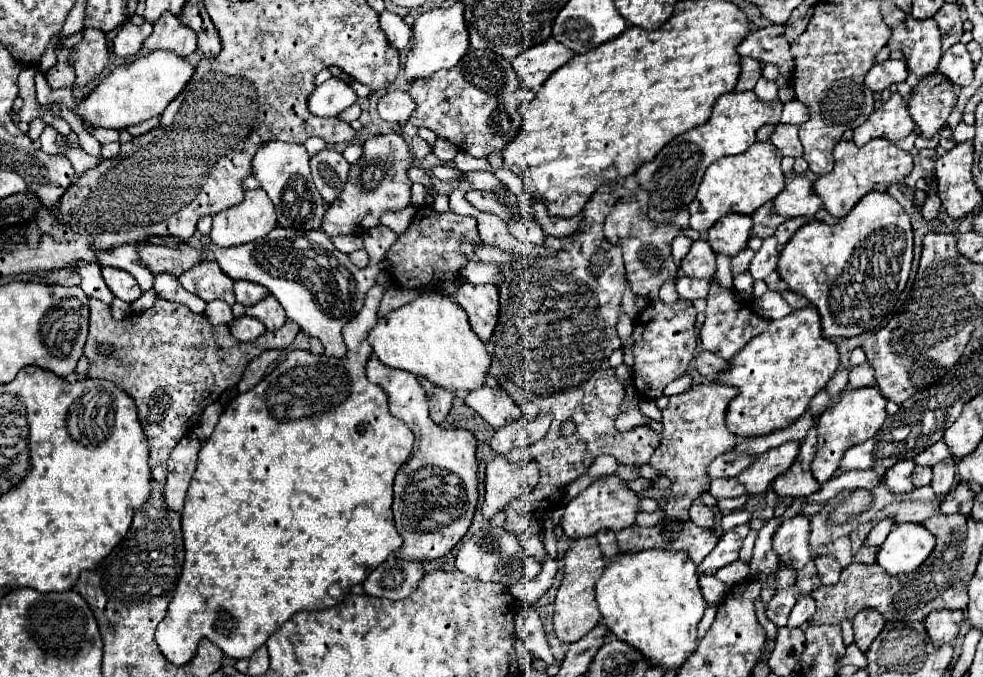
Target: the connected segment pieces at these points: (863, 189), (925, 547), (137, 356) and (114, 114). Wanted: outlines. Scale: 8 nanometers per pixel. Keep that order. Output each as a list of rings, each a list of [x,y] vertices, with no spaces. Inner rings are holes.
[[[841,139],[837,143],[837,147],[833,149],[833,157],[835,157],[833,171],[827,173],[827,175],[821,175],[817,181],[813,181],[813,189],[821,197],[825,209],[833,217],[839,217],[839,219],[845,217],[845,213],[849,213],[849,209],[865,193],[869,193],[869,189],[889,187],[891,183],[901,181],[913,169],[913,157],[911,157],[911,153],[897,149],[887,139],[875,139],[875,141],[869,141],[863,147],[857,147],[853,143],[853,139],[851,141]]]
[[[901,523],[895,525],[879,547],[877,563],[889,575],[903,575],[915,571],[933,551],[935,539],[925,525]]]
[[[89,299],[89,311],[91,311],[91,321],[89,321],[89,337],[85,343],[83,353],[89,359],[89,369],[87,377],[91,379],[113,379],[113,383],[123,389],[129,397],[133,397],[137,409],[139,409],[139,421],[143,425],[143,431],[149,441],[151,457],[149,457],[149,467],[153,481],[159,487],[165,487],[165,477],[167,477],[167,459],[173,451],[173,447],[199,423],[203,411],[207,405],[215,403],[219,395],[225,389],[233,389],[241,375],[245,365],[261,355],[265,349],[285,349],[291,345],[295,335],[299,333],[297,323],[285,321],[285,325],[277,331],[267,331],[261,335],[257,341],[249,343],[239,343],[231,333],[229,325],[213,325],[203,313],[193,313],[185,305],[167,301],[167,299],[157,299],[151,309],[145,309],[141,313],[133,313],[123,319],[113,319],[111,317],[111,307],[101,303],[99,299]],[[107,345],[111,349],[109,355],[101,355],[99,347]]]
[[[153,51],[107,73],[87,97],[75,101],[73,111],[93,129],[127,129],[129,125],[137,125],[149,117],[161,115],[169,101],[173,101],[173,97],[177,97],[177,93],[187,85],[191,75],[193,67],[185,59],[169,51]]]

